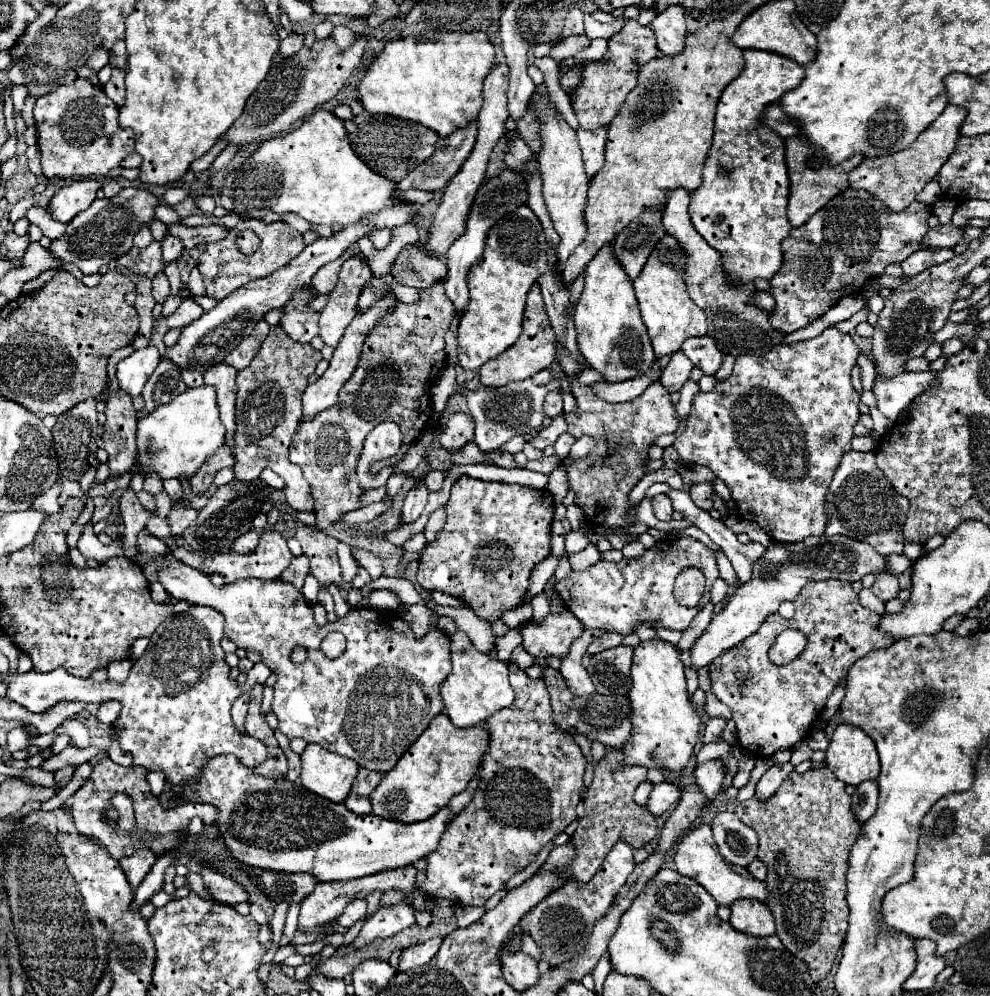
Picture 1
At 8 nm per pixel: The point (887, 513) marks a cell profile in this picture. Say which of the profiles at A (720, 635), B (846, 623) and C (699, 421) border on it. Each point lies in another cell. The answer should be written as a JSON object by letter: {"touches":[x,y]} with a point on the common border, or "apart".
{"A":{"touches":[858,539]},"B":"apart","C":{"touches":[828,490]}}

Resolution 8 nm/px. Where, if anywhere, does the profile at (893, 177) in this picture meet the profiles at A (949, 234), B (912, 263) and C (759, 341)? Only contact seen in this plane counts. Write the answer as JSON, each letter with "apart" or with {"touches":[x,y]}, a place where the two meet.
{"A":"apart","B":"apart","C":"apart"}

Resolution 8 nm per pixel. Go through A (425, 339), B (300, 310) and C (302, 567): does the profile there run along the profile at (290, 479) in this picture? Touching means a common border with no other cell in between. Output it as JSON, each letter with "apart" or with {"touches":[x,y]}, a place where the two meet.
{"A":{"touches":[300,467]},"B":{"touches":[290,336]},"C":"apart"}

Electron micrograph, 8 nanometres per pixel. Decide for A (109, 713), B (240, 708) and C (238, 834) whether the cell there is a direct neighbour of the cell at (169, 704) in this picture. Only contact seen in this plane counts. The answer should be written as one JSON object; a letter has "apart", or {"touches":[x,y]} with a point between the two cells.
{"A":{"touches":[119,702]},"B":{"touches":[231,717]},"C":{"touches":[208,760]}}

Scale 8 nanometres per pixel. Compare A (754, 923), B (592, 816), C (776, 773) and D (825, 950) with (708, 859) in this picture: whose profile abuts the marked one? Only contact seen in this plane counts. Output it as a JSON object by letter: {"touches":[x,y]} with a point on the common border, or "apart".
{"A":{"touches":[747,897]},"B":"apart","C":"apart","D":{"touches":[766,890]}}

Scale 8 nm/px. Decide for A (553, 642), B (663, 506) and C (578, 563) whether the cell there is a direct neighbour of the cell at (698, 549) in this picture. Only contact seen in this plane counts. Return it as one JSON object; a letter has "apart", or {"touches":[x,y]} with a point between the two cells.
{"A":{"touches":[582,632]},"B":"apart","C":{"touches":[587,567]}}

